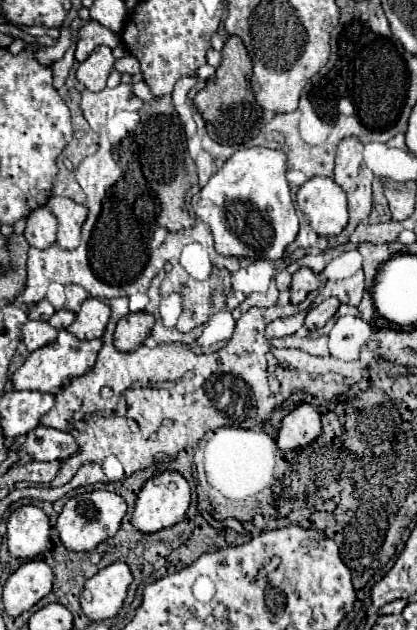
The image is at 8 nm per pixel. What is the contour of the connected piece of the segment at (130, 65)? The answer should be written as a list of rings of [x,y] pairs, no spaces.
[[[124,55],[122,59],[118,59],[114,63],[114,69],[120,73],[130,73],[130,75],[138,75],[140,73],[140,63],[132,57],[132,55]]]

